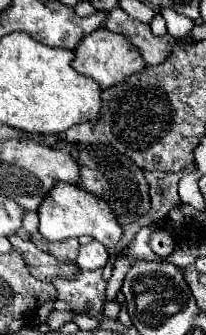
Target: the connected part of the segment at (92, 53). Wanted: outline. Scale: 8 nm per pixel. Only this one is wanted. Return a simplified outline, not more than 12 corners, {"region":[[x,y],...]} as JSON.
{"region":[[107,28],[79,40],[73,68],[101,88],[145,66],[137,48]]}

